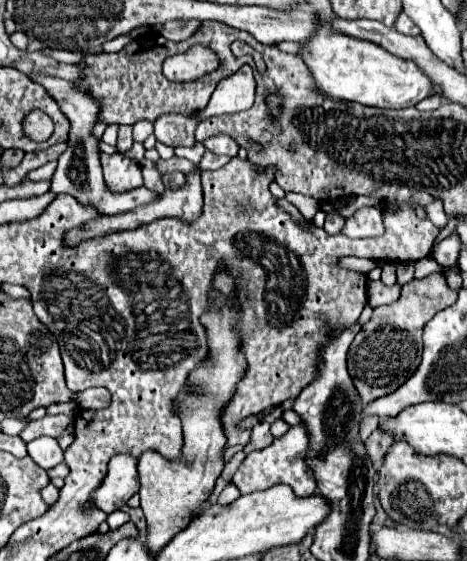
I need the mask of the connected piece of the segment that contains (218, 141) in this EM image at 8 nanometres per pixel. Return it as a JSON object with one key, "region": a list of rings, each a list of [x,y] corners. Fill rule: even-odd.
{"region":[[[219,134],[219,136],[213,136],[213,138],[209,138],[209,140],[205,140],[203,142],[205,144],[205,148],[207,150],[211,150],[211,152],[219,152],[219,154],[225,154],[225,156],[235,156],[235,152],[237,152],[237,142],[235,140],[231,140],[229,136],[225,136],[225,134]]]}

